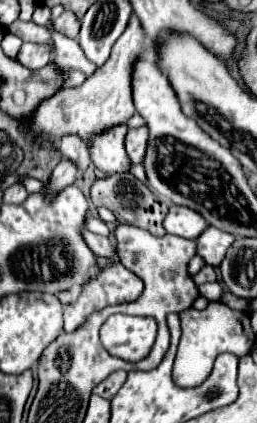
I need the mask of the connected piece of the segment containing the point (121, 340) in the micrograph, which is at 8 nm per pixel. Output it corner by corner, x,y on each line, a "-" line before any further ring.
111,315
101,327
103,347
119,359
145,359
155,343
157,323
131,315

